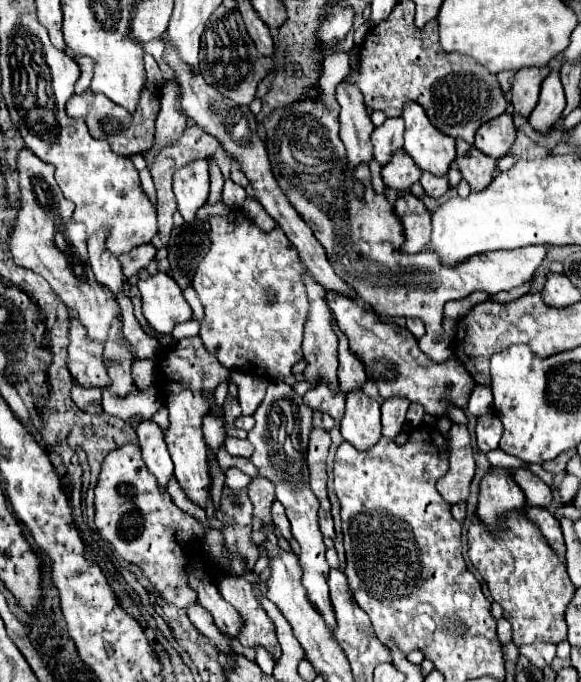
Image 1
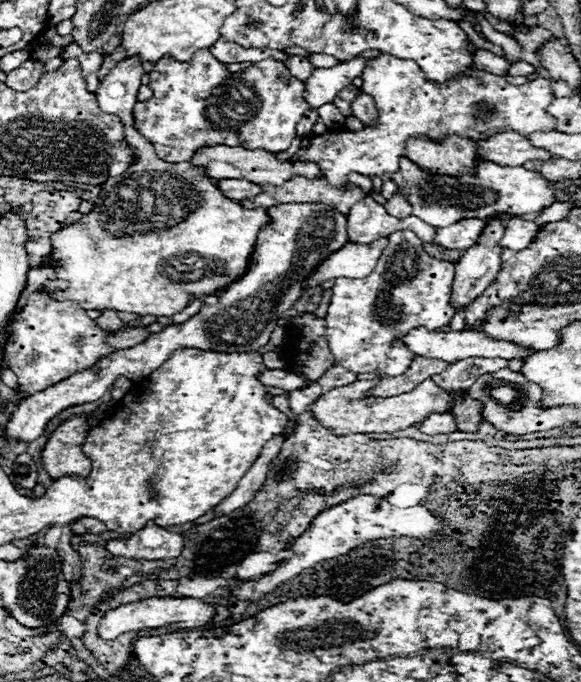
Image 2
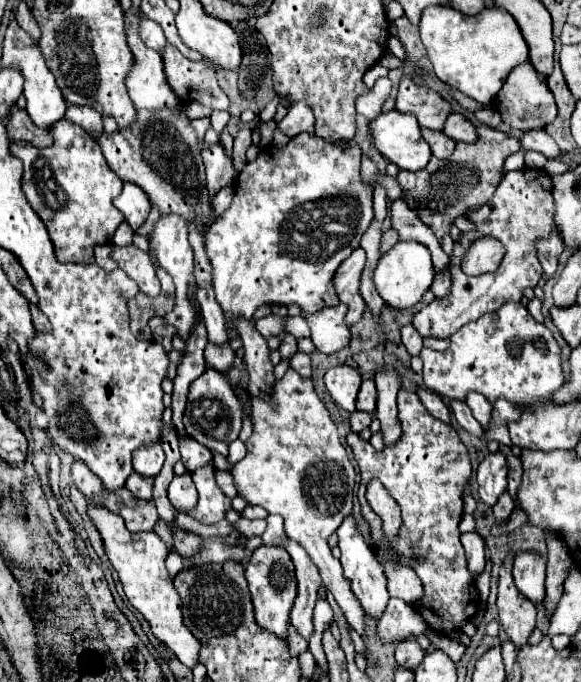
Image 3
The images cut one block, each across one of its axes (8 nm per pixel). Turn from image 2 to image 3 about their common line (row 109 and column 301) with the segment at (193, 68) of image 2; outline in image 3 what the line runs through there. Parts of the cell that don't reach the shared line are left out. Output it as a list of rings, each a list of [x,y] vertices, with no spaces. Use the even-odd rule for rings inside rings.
[[[298,134],[294,136],[288,146],[284,148],[266,148],[258,154],[258,158],[254,162],[248,162],[242,172],[238,174],[236,180],[236,194],[234,200],[230,204],[230,208],[218,216],[212,226],[206,230],[206,254],[210,258],[212,264],[212,280],[214,280],[214,292],[216,292],[216,300],[224,310],[224,316],[228,320],[232,320],[234,316],[246,316],[252,318],[254,310],[262,304],[282,304],[282,306],[290,306],[290,304],[298,304],[302,310],[322,310],[324,306],[338,306],[340,300],[336,296],[336,290],[332,286],[332,276],[336,272],[336,268],[340,266],[342,260],[346,260],[352,250],[356,250],[360,246],[360,238],[362,234],[368,230],[368,226],[374,220],[374,210],[372,210],[372,190],[370,186],[366,186],[360,180],[360,148],[356,142],[350,142],[350,146],[346,150],[342,150],[338,144],[326,142],[320,136],[310,136],[310,134]]]

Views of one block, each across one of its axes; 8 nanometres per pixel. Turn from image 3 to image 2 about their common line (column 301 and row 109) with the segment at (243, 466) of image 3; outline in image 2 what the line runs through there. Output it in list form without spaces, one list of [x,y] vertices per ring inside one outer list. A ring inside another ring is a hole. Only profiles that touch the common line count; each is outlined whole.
[[[382,54],[378,60],[368,60],[368,66],[362,74],[362,90],[366,94],[370,94],[374,98],[376,110],[378,110],[378,124],[374,126],[366,126],[358,132],[350,132],[350,130],[326,130],[320,136],[310,138],[310,146],[298,150],[290,162],[314,162],[318,164],[318,168],[322,170],[322,178],[304,178],[304,176],[294,176],[292,180],[284,182],[282,186],[262,186],[262,192],[246,198],[246,200],[238,200],[238,204],[242,208],[264,208],[268,210],[270,206],[282,204],[282,202],[314,202],[314,204],[324,204],[330,208],[336,208],[340,214],[348,216],[350,208],[360,202],[366,194],[360,186],[350,182],[350,174],[362,174],[368,178],[374,176],[382,176],[382,174],[392,174],[398,170],[398,160],[404,156],[404,142],[408,136],[416,136],[416,134],[428,134],[430,138],[442,138],[448,134],[460,134],[464,138],[470,140],[478,140],[478,138],[488,138],[494,136],[498,132],[506,132],[506,130],[514,130],[522,136],[528,136],[532,132],[542,132],[542,130],[554,130],[556,120],[546,112],[548,104],[554,100],[552,96],[552,88],[550,88],[550,80],[546,78],[536,78],[532,82],[514,86],[508,84],[504,76],[494,76],[482,70],[468,70],[458,74],[454,80],[448,80],[444,84],[436,84],[432,80],[428,80],[424,76],[424,72],[420,70],[418,64],[414,64],[412,60],[398,60],[394,56],[386,56]]]

